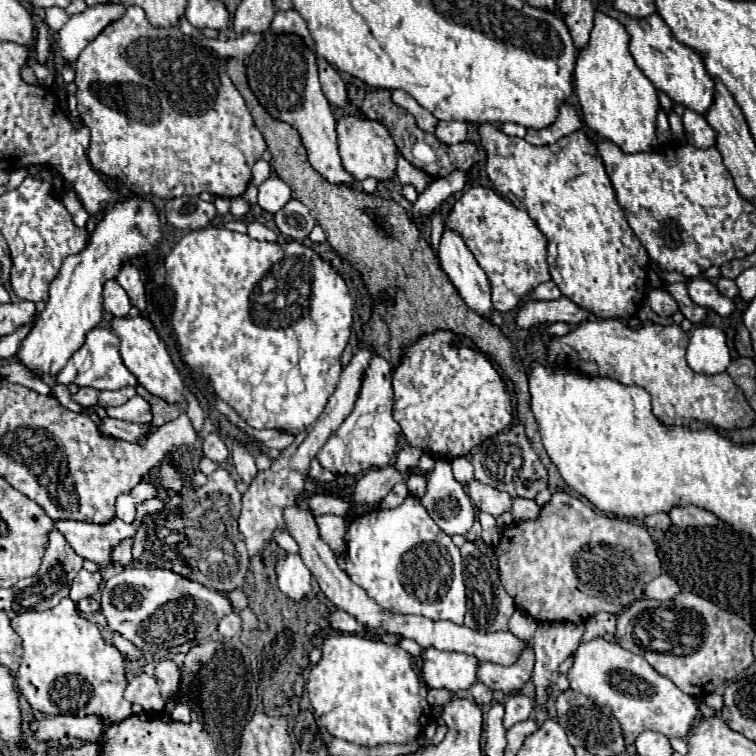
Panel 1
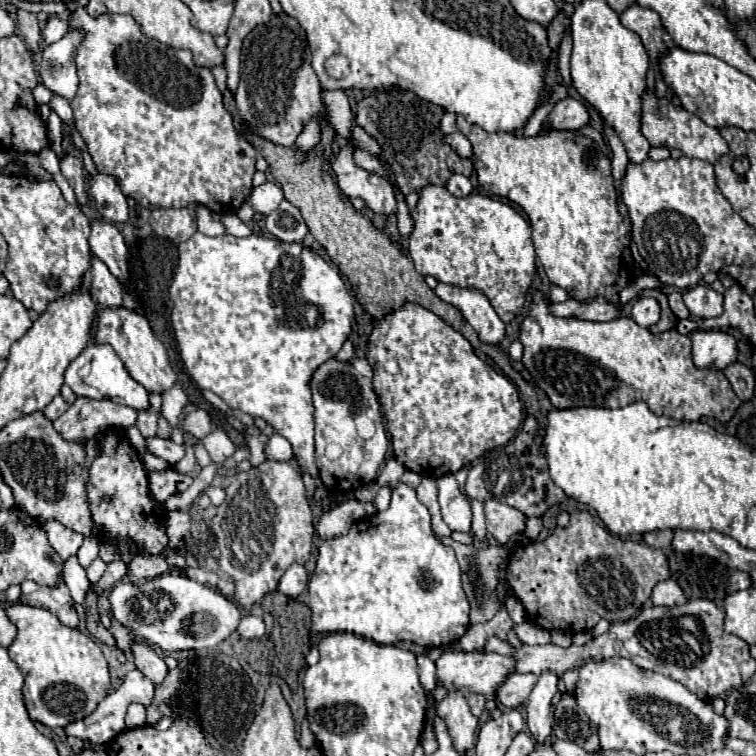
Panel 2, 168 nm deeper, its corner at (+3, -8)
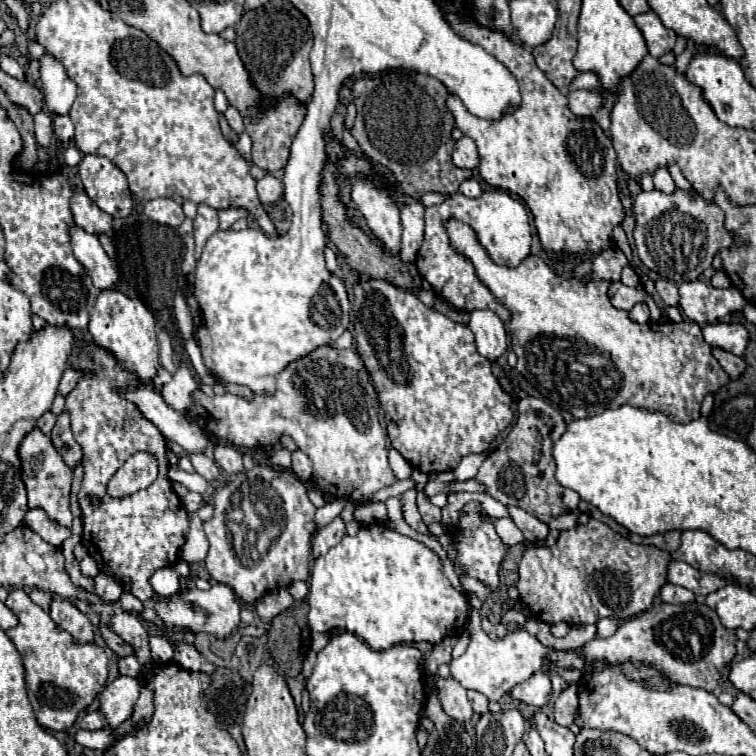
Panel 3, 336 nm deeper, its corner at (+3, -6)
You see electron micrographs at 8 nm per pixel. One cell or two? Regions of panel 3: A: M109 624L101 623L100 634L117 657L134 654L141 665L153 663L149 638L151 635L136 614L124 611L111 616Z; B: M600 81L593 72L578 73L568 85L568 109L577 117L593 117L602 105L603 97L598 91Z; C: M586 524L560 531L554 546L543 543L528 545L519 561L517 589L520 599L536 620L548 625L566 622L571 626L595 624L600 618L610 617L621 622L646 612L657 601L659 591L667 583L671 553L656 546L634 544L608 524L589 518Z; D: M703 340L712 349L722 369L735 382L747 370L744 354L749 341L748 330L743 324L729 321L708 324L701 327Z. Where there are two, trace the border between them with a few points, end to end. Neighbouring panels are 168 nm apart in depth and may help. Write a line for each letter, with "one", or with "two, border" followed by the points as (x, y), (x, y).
A: two, border (108, 624), (132, 649), (133, 653)
B: two, border (597, 90), (576, 89), (567, 92)
C: one
D: two, border (712, 349), (717, 347), (742, 357)

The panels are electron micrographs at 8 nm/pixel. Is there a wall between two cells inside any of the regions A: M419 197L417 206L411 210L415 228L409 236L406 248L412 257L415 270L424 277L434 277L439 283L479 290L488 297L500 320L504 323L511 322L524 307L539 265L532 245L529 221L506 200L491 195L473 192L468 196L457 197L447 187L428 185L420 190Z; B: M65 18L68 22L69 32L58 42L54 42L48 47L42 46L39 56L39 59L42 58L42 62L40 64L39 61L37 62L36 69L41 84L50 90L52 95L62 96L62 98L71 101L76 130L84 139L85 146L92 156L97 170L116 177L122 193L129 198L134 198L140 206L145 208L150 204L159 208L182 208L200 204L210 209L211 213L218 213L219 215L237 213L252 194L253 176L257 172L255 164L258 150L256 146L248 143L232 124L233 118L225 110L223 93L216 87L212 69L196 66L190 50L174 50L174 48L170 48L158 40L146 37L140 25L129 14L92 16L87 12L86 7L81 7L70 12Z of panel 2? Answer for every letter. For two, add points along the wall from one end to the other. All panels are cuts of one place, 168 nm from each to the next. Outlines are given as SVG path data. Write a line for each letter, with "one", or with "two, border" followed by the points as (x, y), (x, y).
A: one
B: two, border (69, 31), (76, 29), (81, 34), (74, 59), (78, 84), (74, 97), (70, 100)

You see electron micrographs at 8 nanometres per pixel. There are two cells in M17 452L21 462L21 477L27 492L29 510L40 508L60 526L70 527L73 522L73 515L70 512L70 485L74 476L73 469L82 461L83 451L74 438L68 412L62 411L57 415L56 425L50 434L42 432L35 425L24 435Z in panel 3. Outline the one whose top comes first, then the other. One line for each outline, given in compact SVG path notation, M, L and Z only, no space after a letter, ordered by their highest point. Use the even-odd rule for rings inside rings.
M62 411L60 415L57 415L56 425L49 435L62 459L74 469L82 461L83 451L74 438L68 412Z
M35 425L30 432L24 435L18 445L17 452L21 462L21 477L27 492L29 510L40 508L46 512L49 518L56 520L60 526L70 527L73 522L73 515L70 512L70 485L72 484L74 470L62 459L50 435L42 432Z

